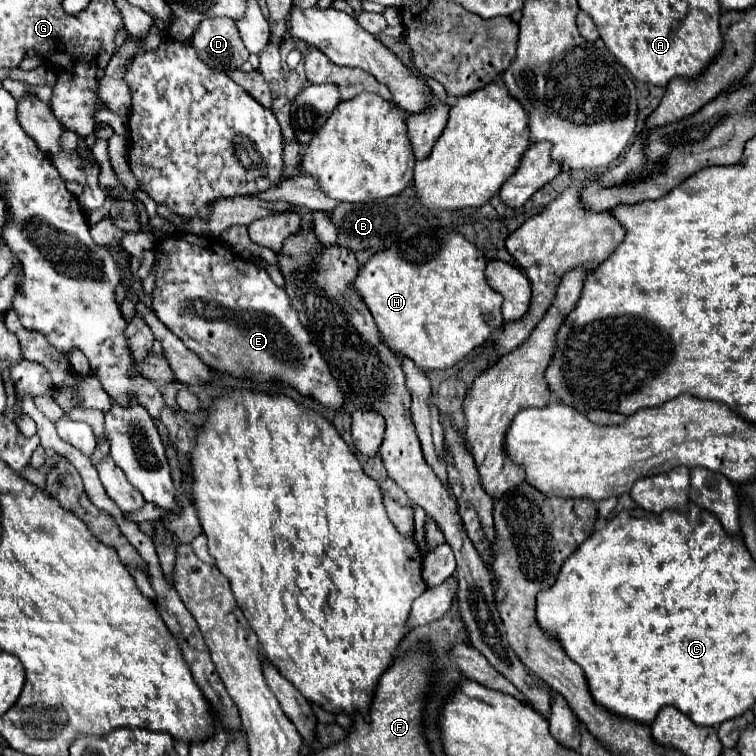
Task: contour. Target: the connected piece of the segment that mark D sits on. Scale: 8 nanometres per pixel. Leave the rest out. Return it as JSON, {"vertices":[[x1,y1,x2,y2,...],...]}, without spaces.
{"vertices":[[231,18,201,20,199,28,193,32,191,44,197,50,197,56,215,72,227,74,229,70,237,70,249,58]]}

